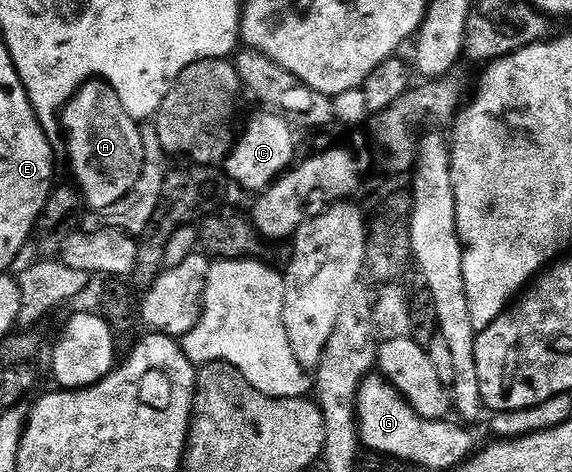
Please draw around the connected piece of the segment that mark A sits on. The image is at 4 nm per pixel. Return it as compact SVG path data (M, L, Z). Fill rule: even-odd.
M101 80L86 82L70 97L70 102L60 115L60 126L66 130L66 150L70 153L70 166L74 169L73 181L80 191L85 205L94 210L109 211L136 184L144 164L144 144L142 143L142 126L124 112L120 100L109 84Z

